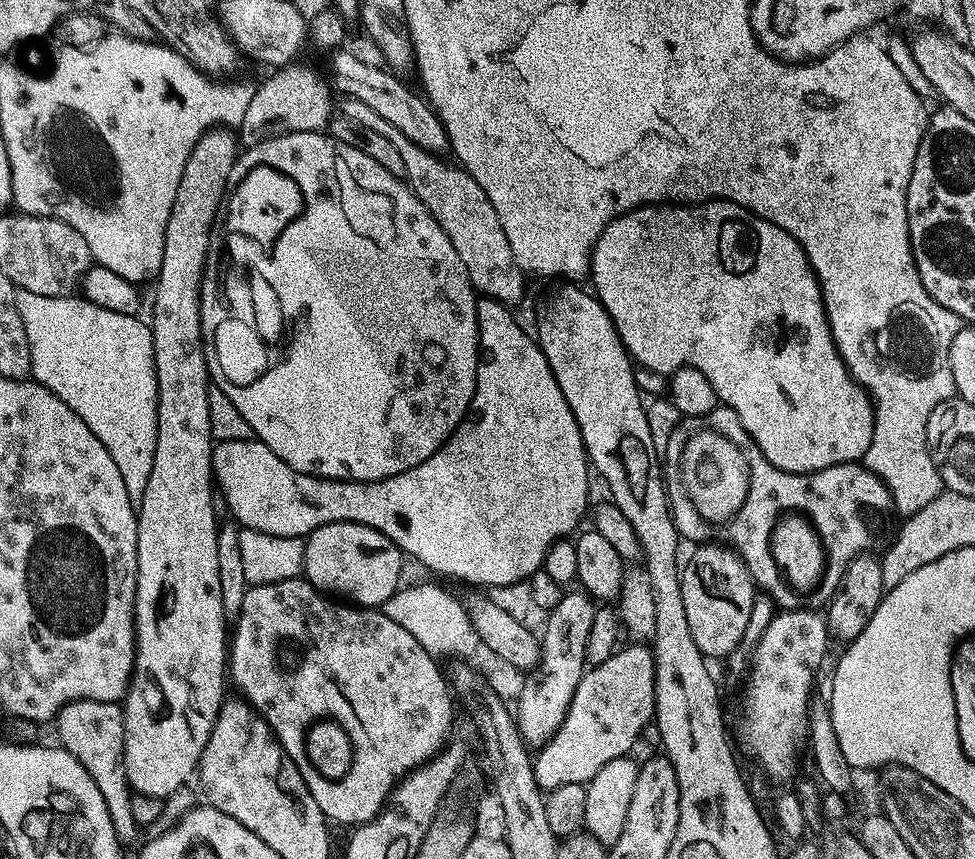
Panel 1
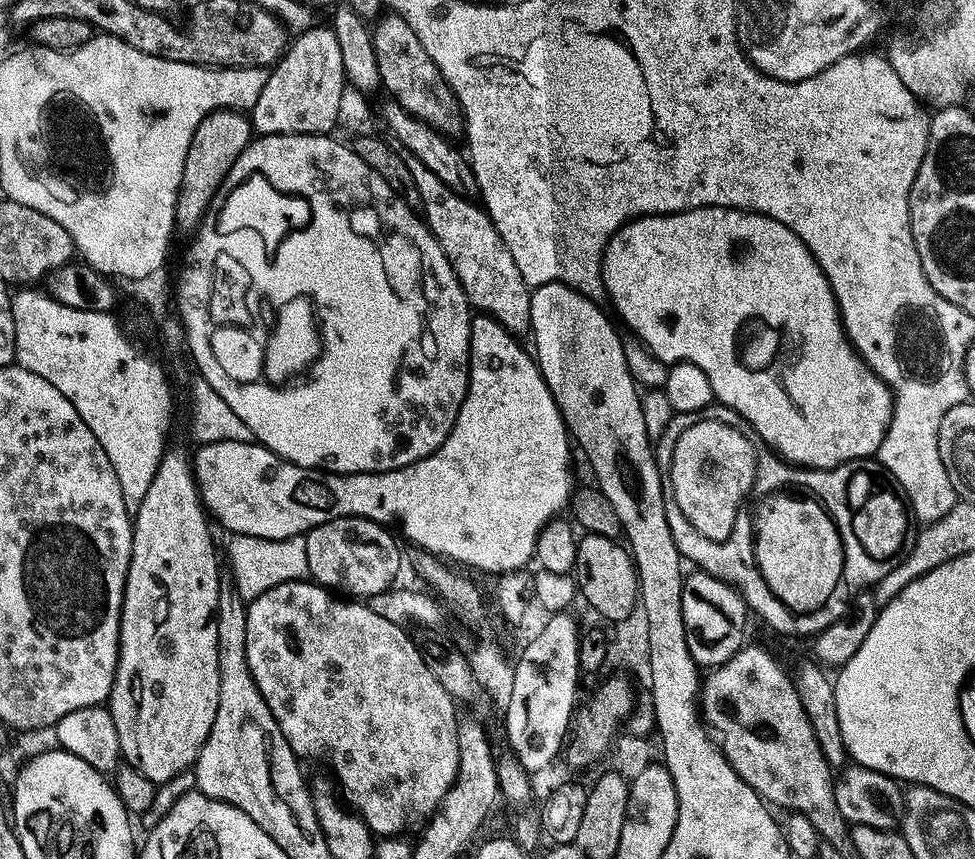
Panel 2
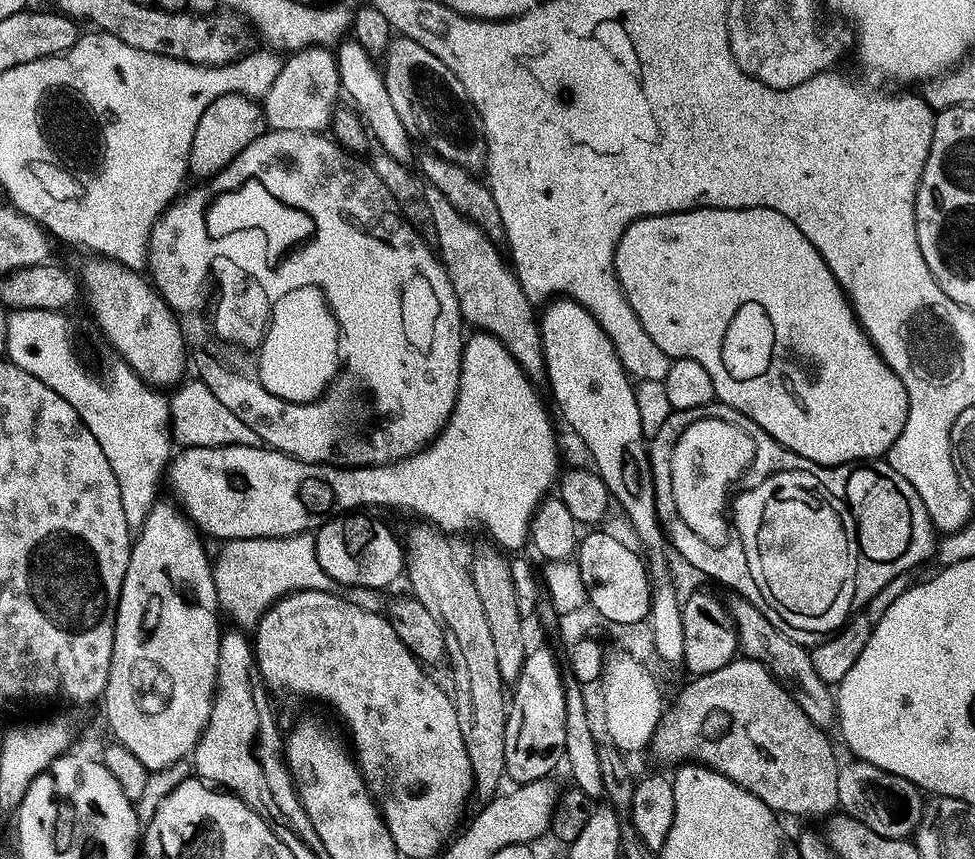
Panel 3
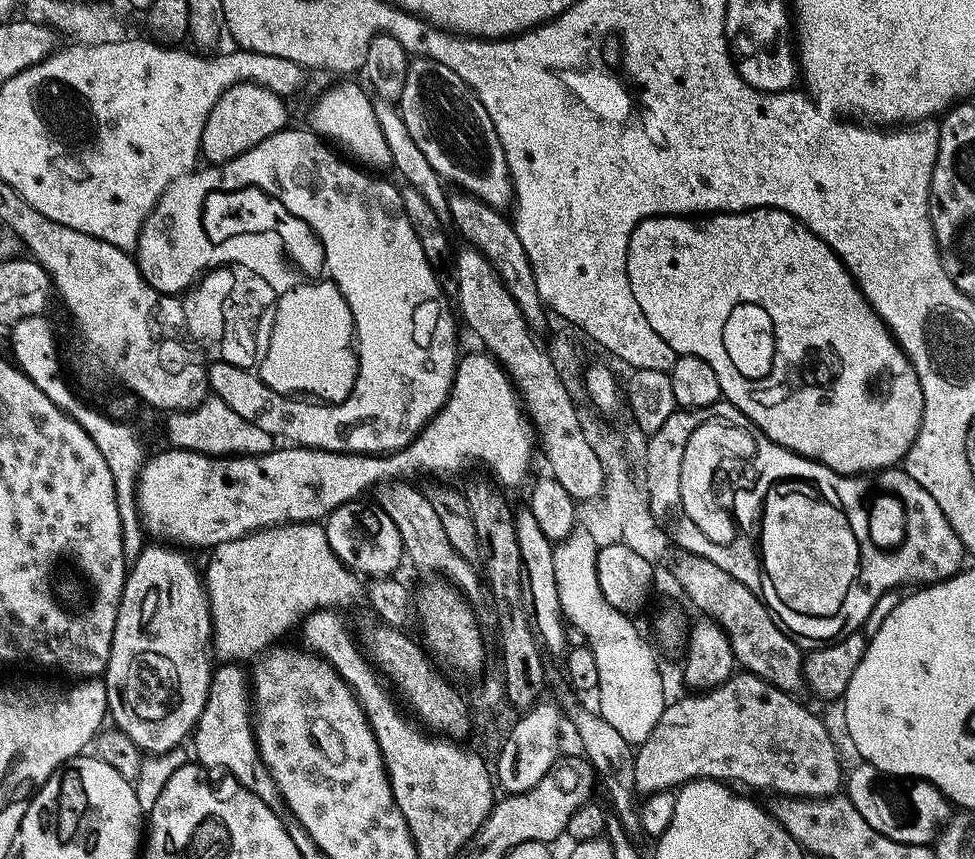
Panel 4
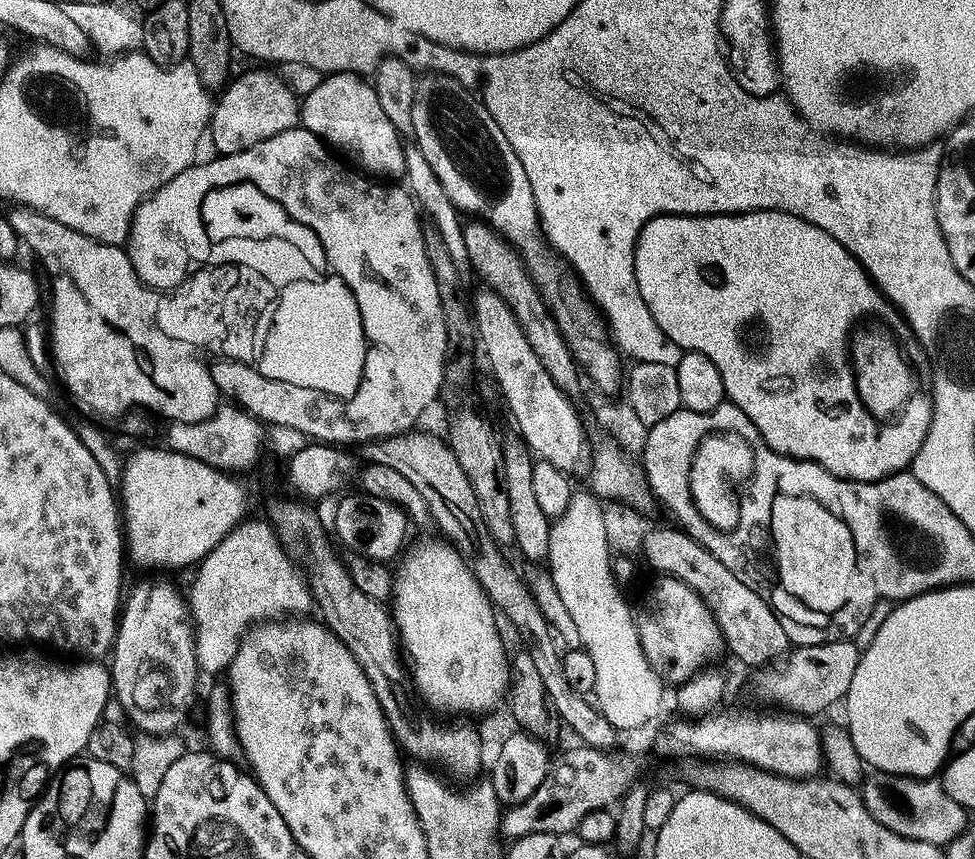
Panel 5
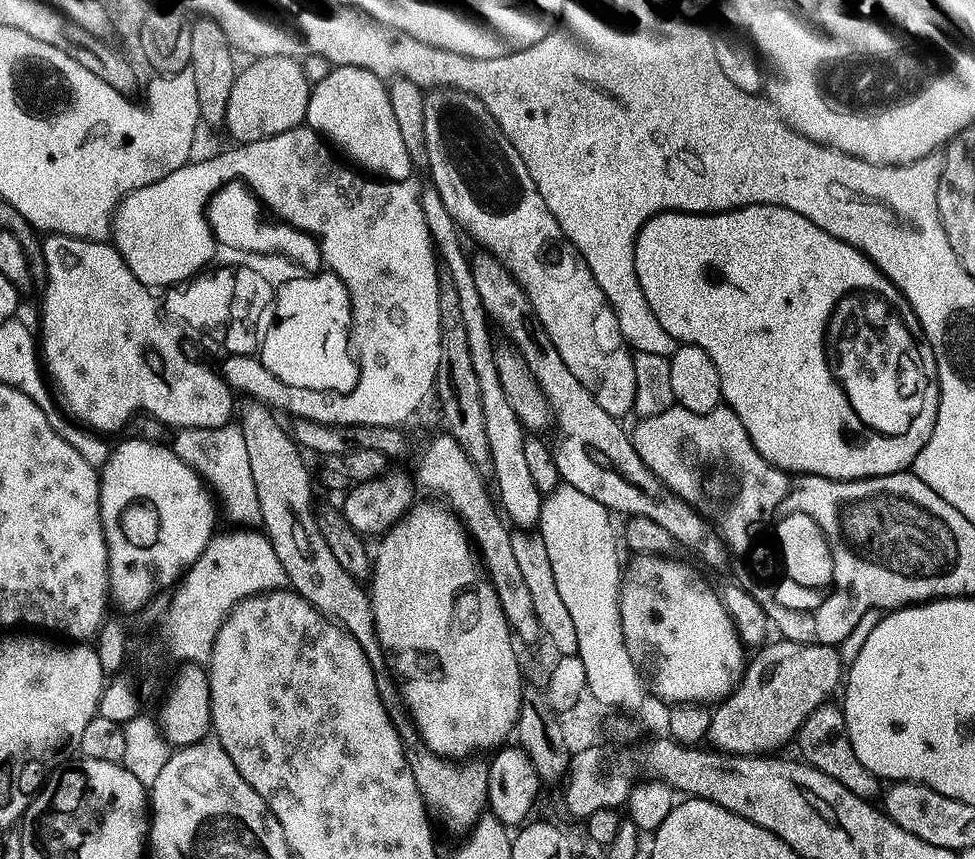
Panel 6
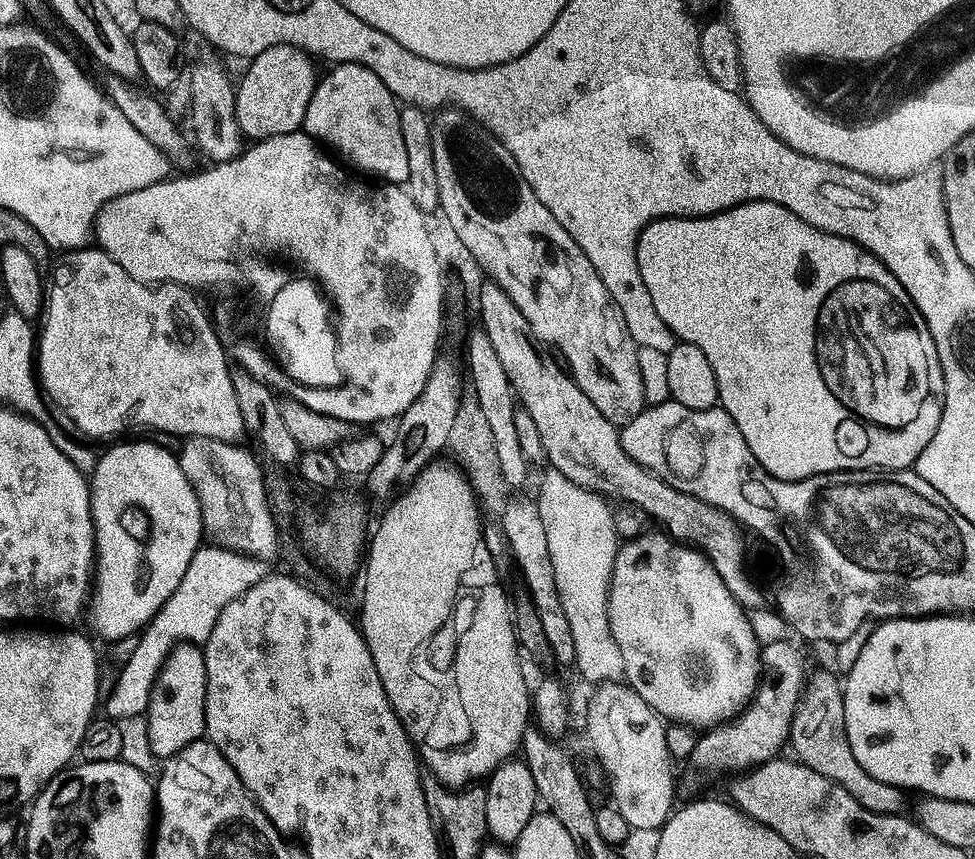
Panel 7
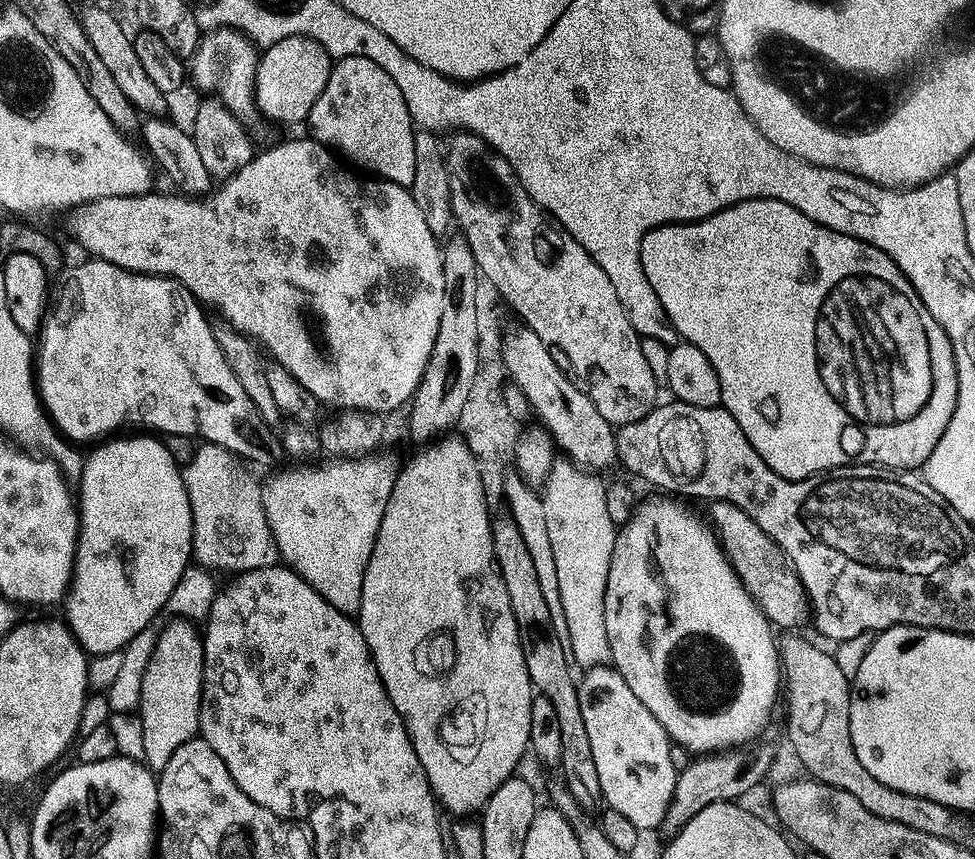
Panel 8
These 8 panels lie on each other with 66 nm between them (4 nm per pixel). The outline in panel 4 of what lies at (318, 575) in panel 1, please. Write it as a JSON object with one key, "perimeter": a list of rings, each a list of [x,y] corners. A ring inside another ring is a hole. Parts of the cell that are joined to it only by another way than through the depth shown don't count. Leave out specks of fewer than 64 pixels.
{"perimeter":[[[353,502],[338,506],[323,521],[324,537],[330,550],[350,572],[364,578],[392,576],[405,559],[398,526],[380,508],[371,503]]]}

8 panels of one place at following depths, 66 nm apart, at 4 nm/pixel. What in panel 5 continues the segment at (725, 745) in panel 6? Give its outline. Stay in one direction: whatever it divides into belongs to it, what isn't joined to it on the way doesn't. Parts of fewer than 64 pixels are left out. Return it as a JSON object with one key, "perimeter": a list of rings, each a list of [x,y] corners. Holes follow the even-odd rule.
{"perimeter":[[[851,639],[793,647],[783,658],[755,669],[752,692],[764,703],[761,705],[777,704],[777,709],[785,713],[811,718],[831,704],[839,705],[848,695],[861,655],[861,649]]]}

